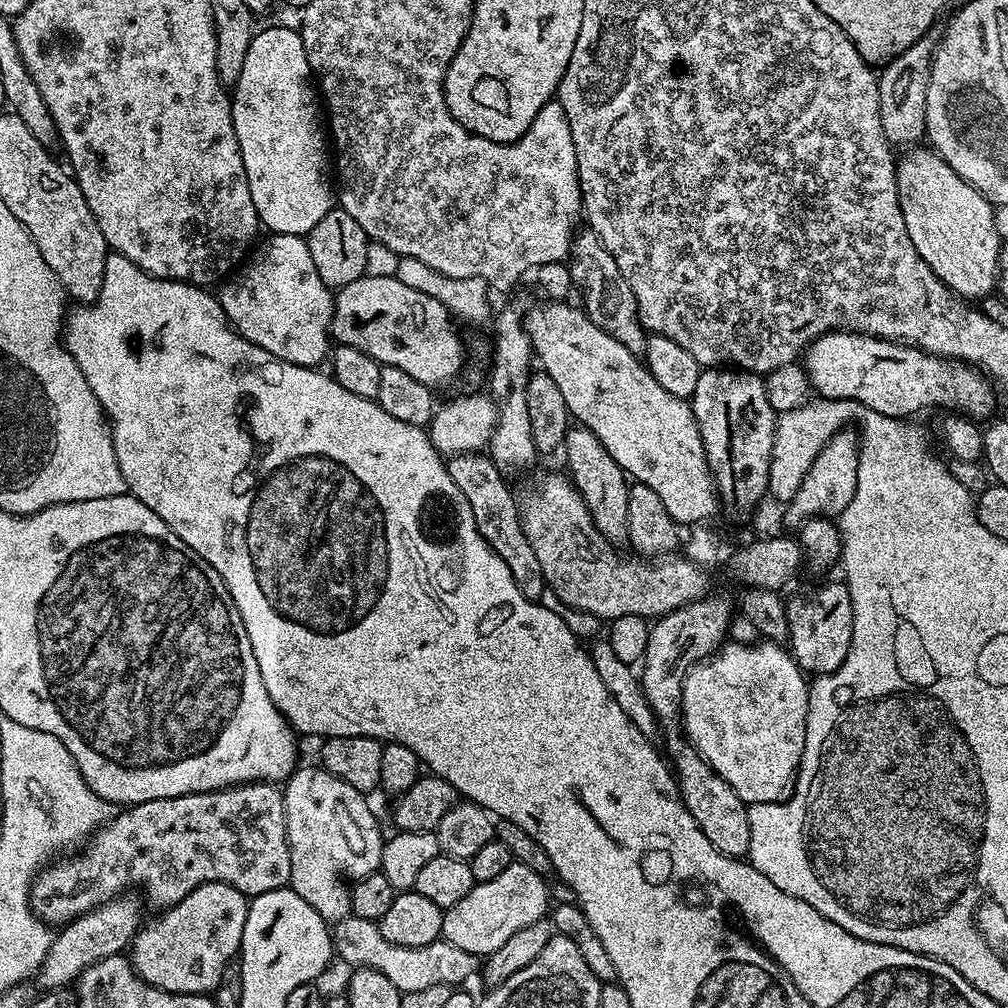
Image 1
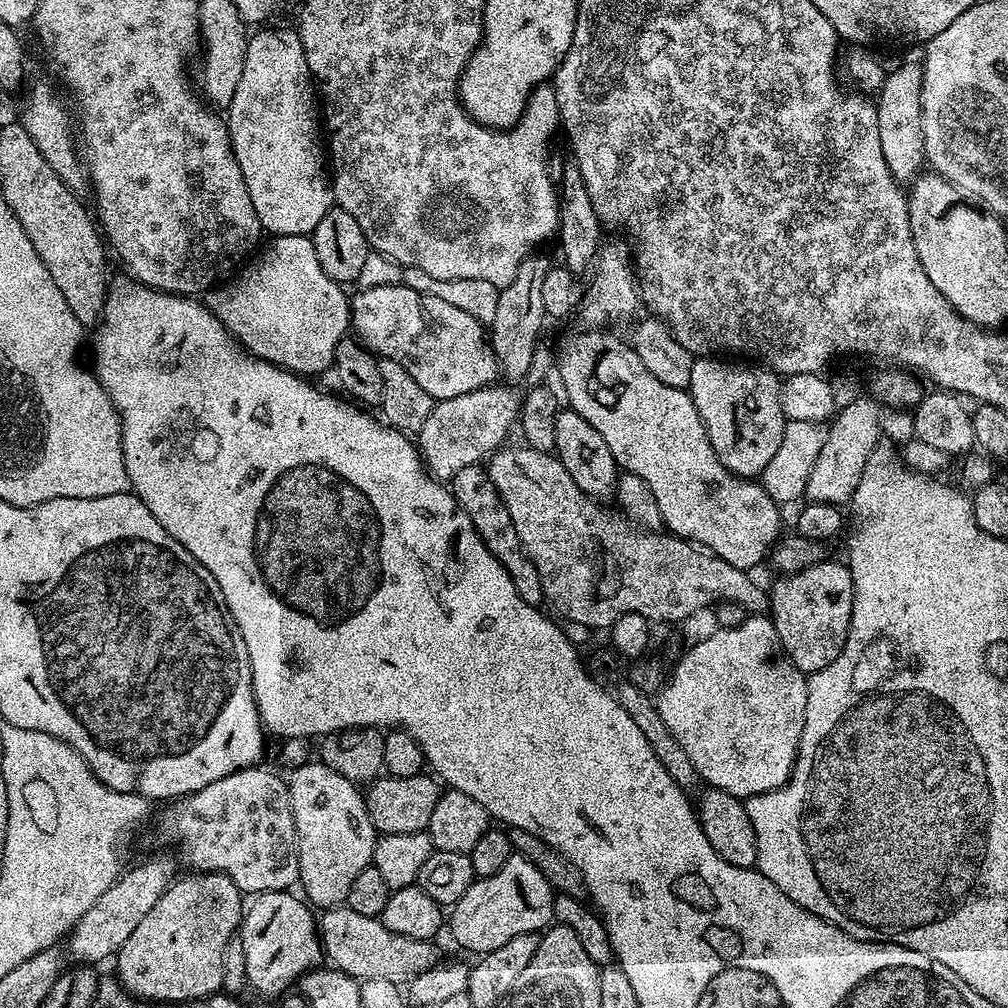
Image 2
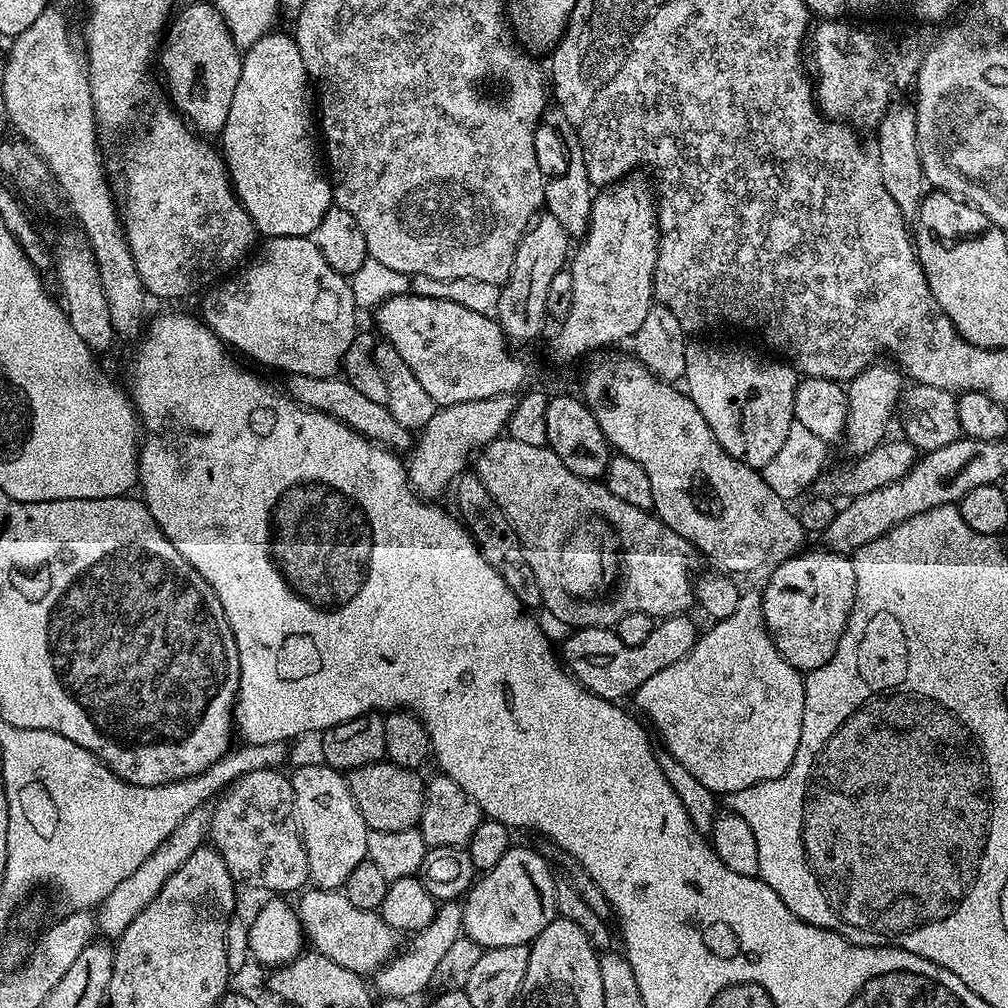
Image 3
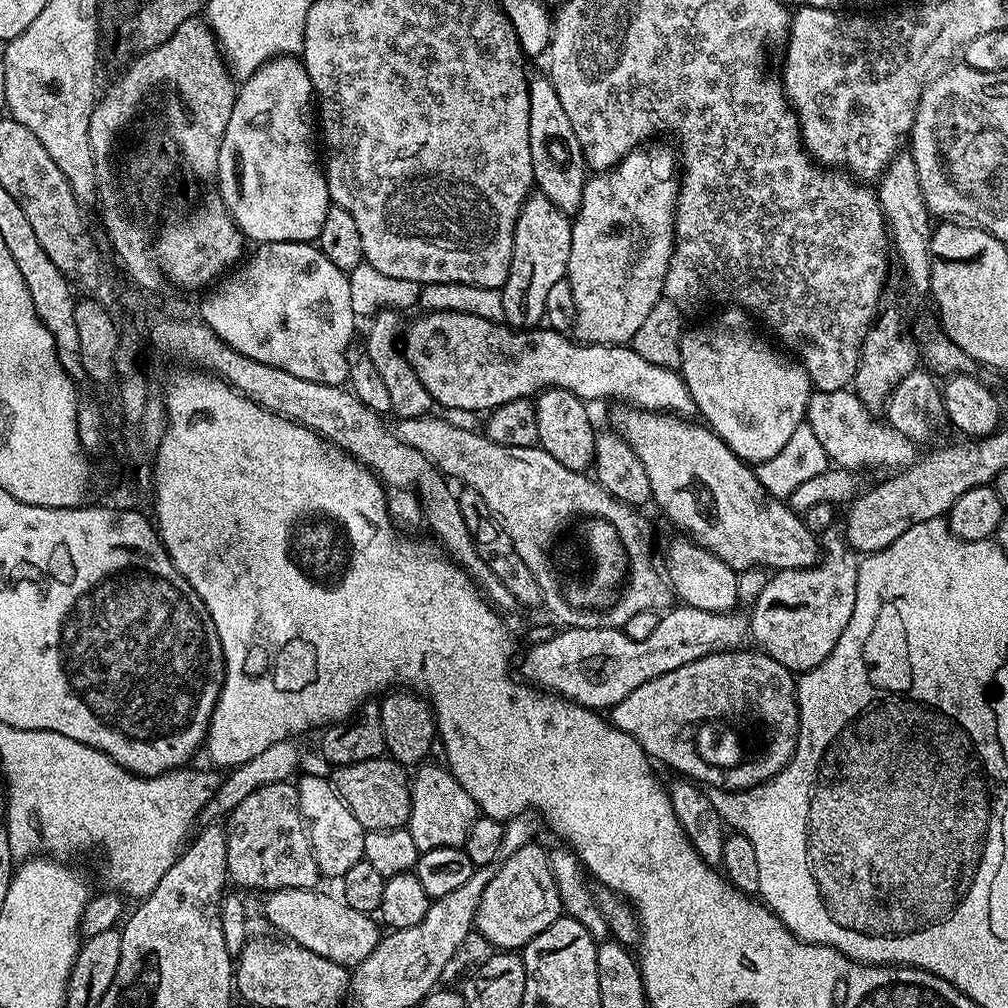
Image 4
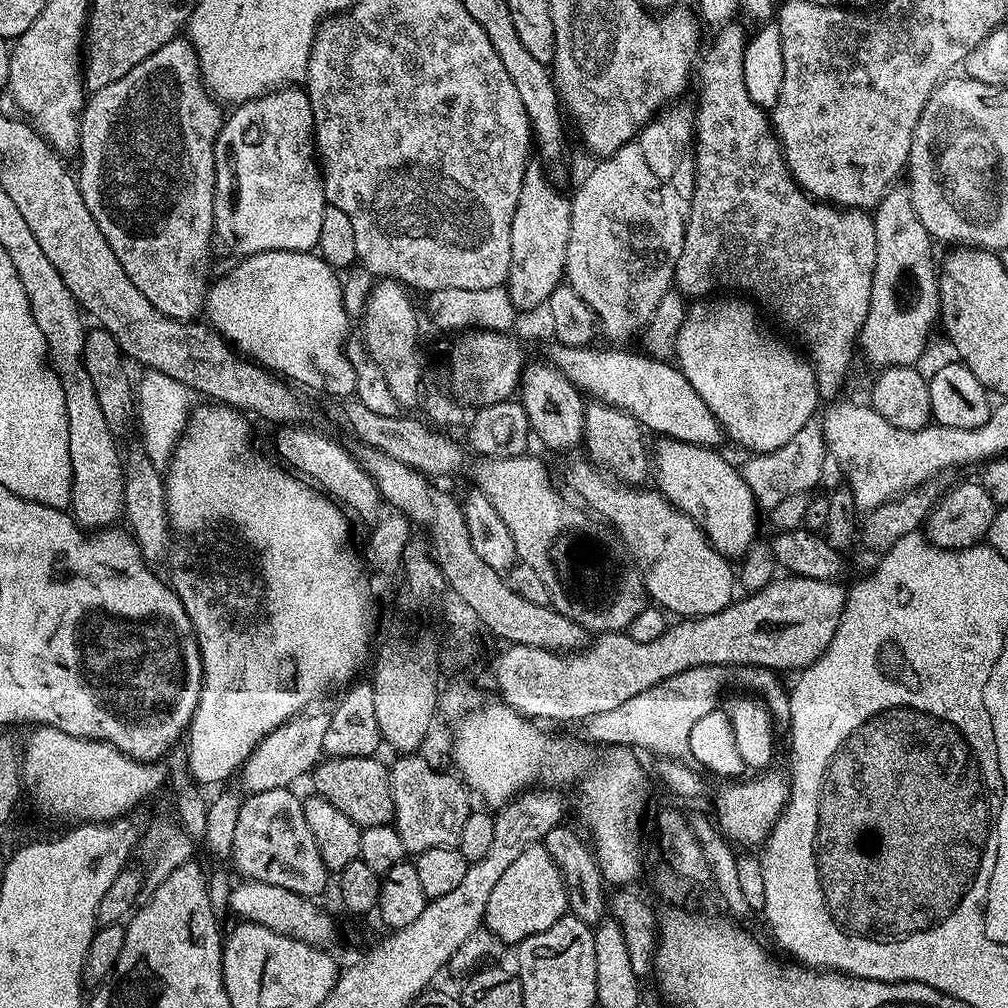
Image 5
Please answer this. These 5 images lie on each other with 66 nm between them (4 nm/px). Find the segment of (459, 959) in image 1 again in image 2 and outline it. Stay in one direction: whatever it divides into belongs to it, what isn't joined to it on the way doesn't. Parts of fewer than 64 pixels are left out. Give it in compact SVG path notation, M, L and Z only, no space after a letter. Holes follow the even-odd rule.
M346 904L325 909L318 918L318 931L325 957L337 971L359 980L382 978L404 984L439 961L433 941L406 938L386 929L379 917L357 914Z

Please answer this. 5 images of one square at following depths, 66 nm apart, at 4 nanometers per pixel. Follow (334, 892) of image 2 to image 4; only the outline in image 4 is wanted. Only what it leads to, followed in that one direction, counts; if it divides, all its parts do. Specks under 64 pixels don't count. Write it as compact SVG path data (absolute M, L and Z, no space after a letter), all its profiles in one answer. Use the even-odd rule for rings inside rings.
M304 776L298 780L300 794L300 813L308 826L308 837L314 850L314 858L318 862L321 877L336 876L343 878L346 870L364 858L365 829L350 814L350 806L342 802L331 779L320 776Z

